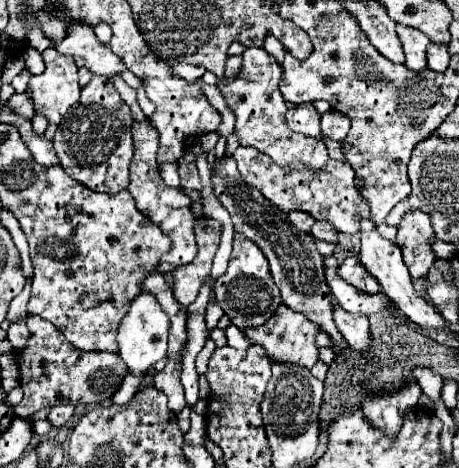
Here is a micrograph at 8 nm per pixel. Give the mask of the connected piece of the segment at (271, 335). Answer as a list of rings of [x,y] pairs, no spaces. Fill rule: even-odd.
[[[282,304],[274,312],[274,316],[266,324],[262,324],[262,328],[246,330],[244,334],[254,344],[264,346],[270,360],[286,360],[286,362],[292,362],[292,364],[302,364],[306,368],[312,368],[318,362],[318,344],[316,344],[318,332],[320,332],[318,324],[310,322],[304,314],[298,314],[298,312],[294,312],[294,310],[290,310]]]

